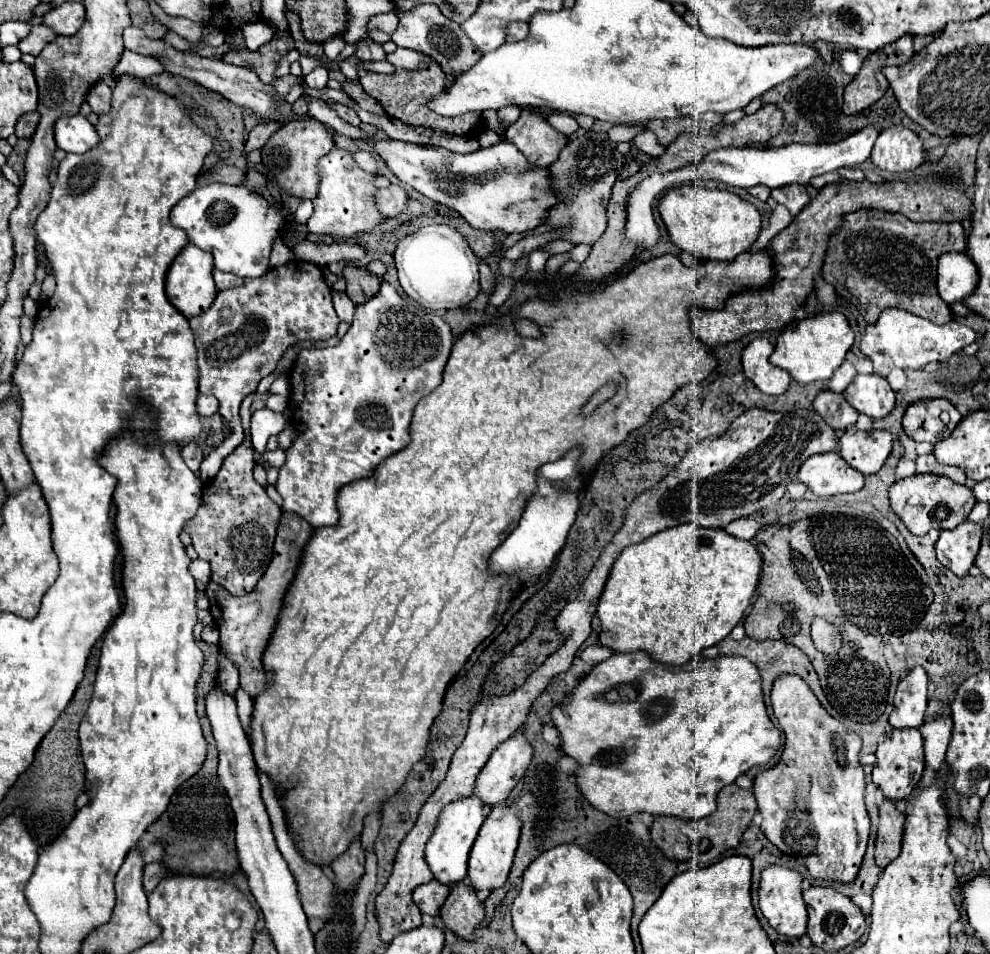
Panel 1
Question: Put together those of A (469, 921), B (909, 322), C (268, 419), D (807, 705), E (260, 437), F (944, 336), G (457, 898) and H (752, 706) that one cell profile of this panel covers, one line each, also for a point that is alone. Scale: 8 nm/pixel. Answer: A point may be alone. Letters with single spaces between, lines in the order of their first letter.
A G
B F
C E
D
H

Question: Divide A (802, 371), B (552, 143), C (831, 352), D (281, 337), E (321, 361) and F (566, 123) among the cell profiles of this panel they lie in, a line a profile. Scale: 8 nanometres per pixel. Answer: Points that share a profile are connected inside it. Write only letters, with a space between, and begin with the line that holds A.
A C
B
D
E
F

